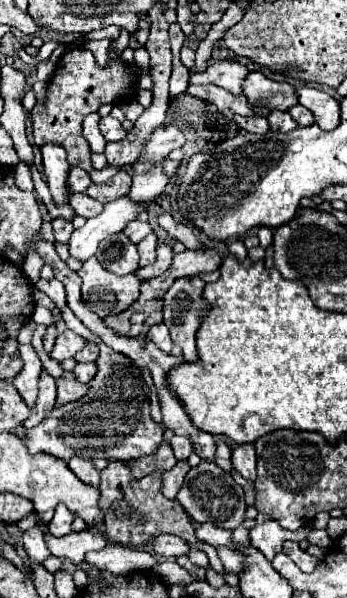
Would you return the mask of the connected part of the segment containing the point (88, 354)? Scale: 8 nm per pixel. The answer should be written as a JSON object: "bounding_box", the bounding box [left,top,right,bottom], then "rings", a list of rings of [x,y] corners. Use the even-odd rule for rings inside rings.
{"bounding_box":[75,343,99,363],"rings":[[[87,343],[87,345],[85,345],[85,349],[83,349],[83,351],[79,351],[79,353],[75,355],[75,359],[77,359],[77,361],[81,361],[81,363],[85,363],[85,361],[95,361],[95,359],[97,359],[97,355],[99,355],[97,345],[95,345],[95,343]]]}

